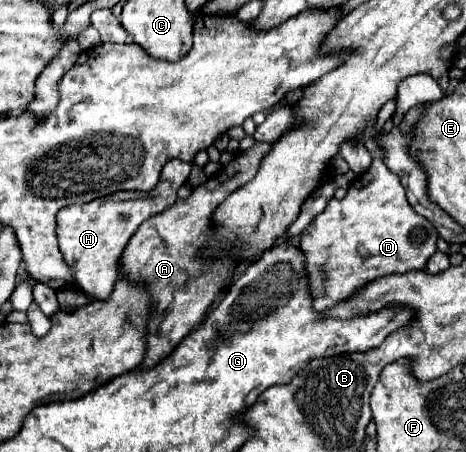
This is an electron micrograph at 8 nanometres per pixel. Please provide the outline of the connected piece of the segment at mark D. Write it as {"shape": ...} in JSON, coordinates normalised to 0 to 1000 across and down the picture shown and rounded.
{"shape":[[[800,354],[796,372],[766,389],[766,412],[749,412],[736,442],[710,438],[702,460],[676,478],[676,487],[646,513],[642,553],[655,566],[655,597],[663,611],[663,637],[672,655],[672,681],[680,690],[693,690],[723,673],[727,664],[749,659],[766,637],[783,633],[788,624],[835,611],[835,606],[865,606],[878,597],[908,597],[916,575],[938,558],[938,513],[921,487],[886,469],[869,438],[869,416],[856,403],[856,389],[843,385],[822,354]]]}

